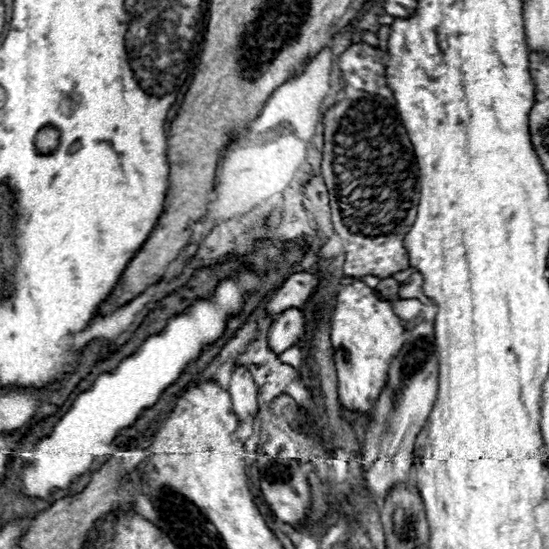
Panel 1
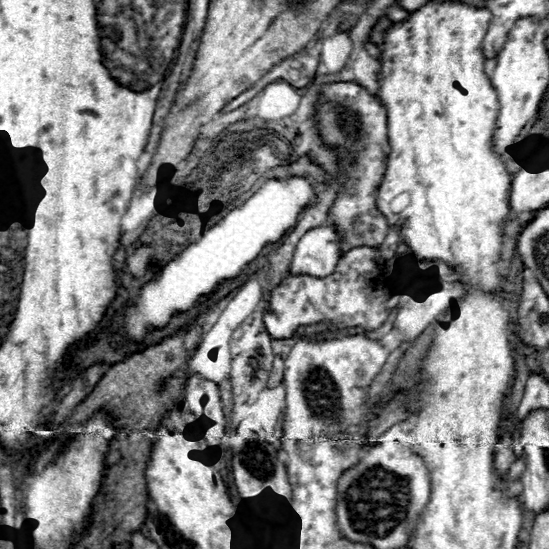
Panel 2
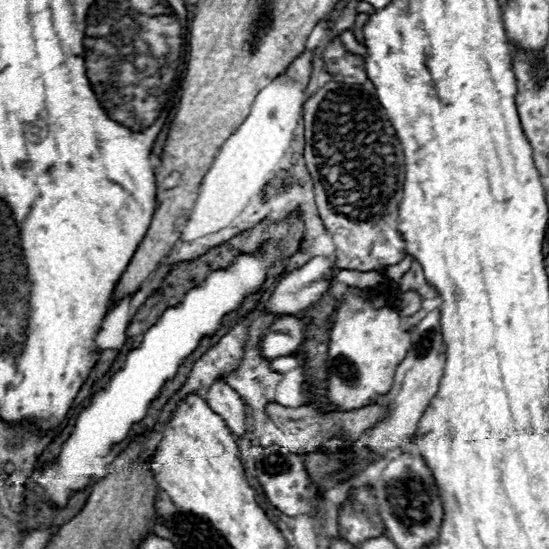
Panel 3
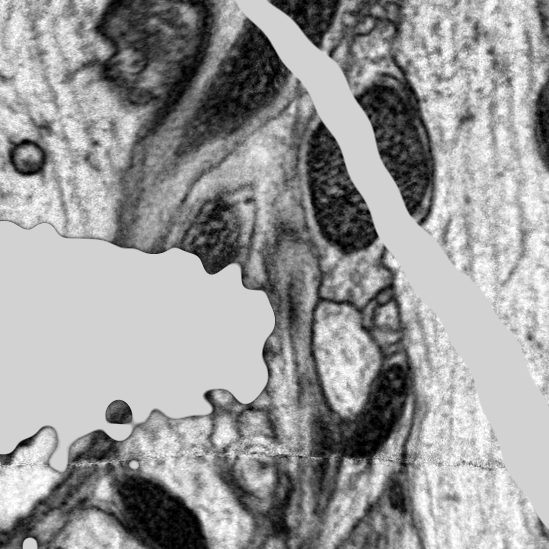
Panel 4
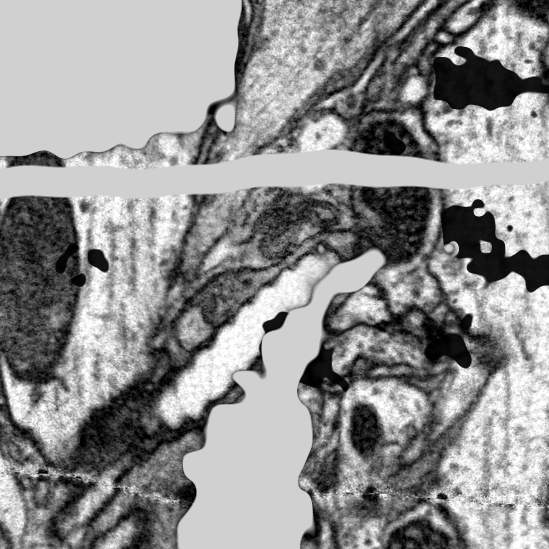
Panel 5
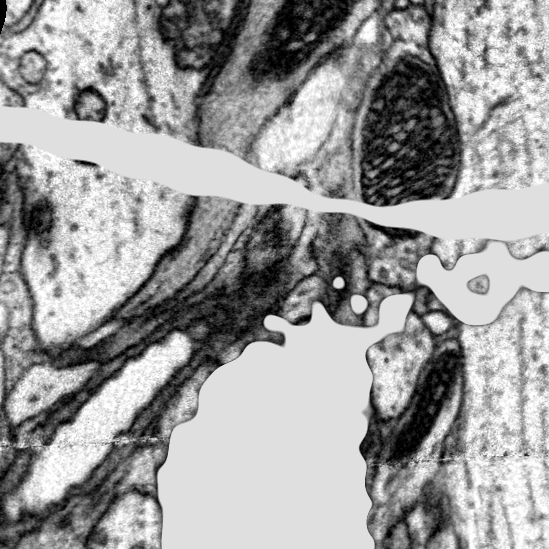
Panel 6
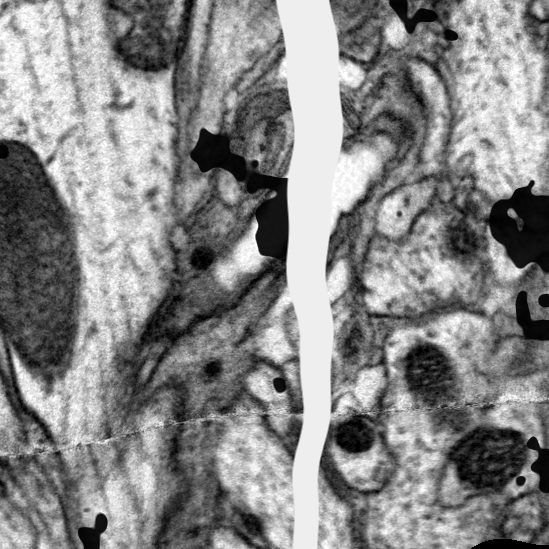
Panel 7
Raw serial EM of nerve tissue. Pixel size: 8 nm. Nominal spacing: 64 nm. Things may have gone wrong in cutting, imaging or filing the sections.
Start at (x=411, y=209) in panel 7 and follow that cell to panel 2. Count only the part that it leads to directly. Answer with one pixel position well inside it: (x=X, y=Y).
(x=317, y=253)

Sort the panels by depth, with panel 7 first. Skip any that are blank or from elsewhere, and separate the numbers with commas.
7, 2, 5, 3, 1, 6, 4

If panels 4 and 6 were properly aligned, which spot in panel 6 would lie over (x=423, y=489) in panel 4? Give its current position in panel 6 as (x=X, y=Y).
(x=462, y=484)

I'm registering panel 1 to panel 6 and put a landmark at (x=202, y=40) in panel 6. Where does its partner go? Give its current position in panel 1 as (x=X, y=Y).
(x=166, y=58)

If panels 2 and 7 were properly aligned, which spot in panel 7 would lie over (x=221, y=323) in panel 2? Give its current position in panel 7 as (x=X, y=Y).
(x=276, y=307)

